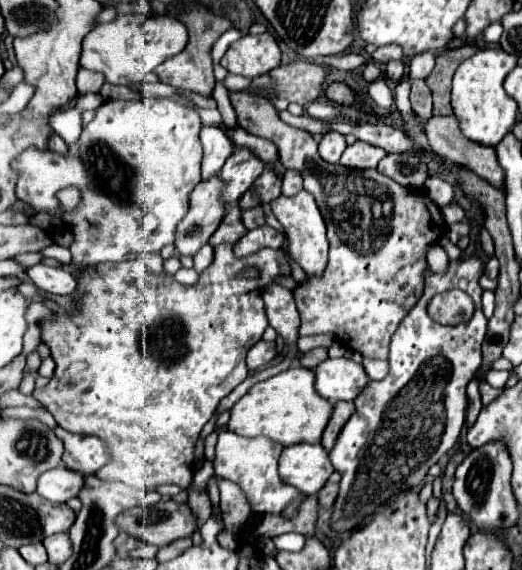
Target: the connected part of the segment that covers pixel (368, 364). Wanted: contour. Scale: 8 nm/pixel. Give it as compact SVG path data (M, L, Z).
M364 360L362 364L364 364L366 374L372 380L382 380L386 376L386 372L388 372L388 362L386 360L378 360L378 362L376 360Z

